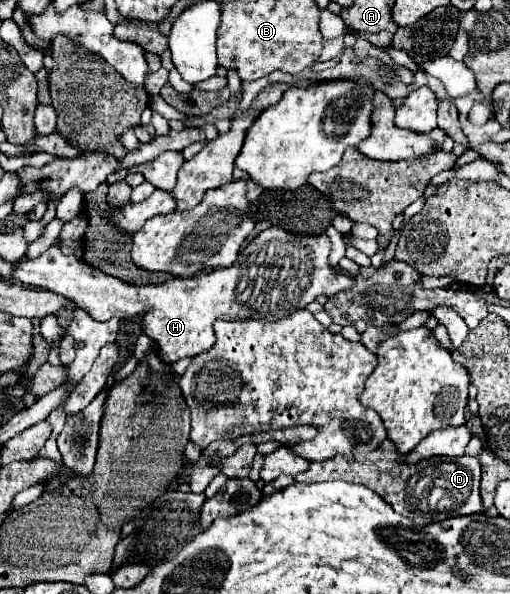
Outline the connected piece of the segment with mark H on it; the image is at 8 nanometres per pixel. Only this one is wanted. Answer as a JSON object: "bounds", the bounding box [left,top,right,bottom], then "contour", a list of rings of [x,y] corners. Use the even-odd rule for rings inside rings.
{"bounds":[16,225,356,363],"contour":[[[272,225],[238,253],[234,265],[194,277],[172,277],[156,285],[132,285],[82,263],[74,255],[62,255],[60,245],[52,245],[38,259],[16,263],[16,279],[30,287],[72,297],[72,301],[86,309],[96,321],[140,317],[144,333],[158,343],[162,361],[174,363],[182,357],[208,351],[216,343],[214,321],[218,319],[278,321],[298,309],[306,309],[318,295],[332,297],[350,289],[356,279],[348,273],[338,273],[336,267],[330,265],[330,251],[332,243],[326,233],[296,235]]]}

